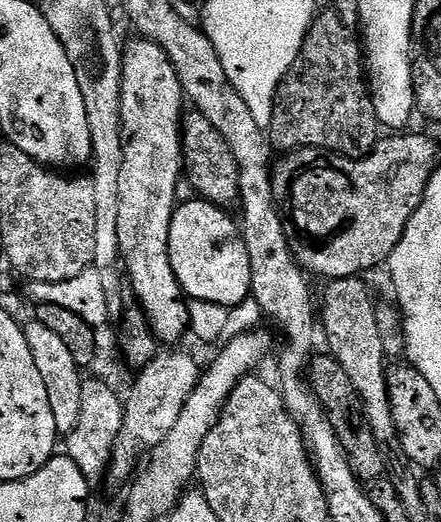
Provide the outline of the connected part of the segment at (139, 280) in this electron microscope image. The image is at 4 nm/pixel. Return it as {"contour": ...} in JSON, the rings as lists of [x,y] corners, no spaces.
{"contour":[[[143,37],[127,43],[122,51],[121,111],[126,150],[124,167],[120,167],[121,264],[128,284],[138,292],[151,331],[162,343],[178,341],[190,329],[190,307],[168,255],[174,196],[178,193],[178,176],[184,173],[182,105],[184,94],[178,72],[163,49]]]}

